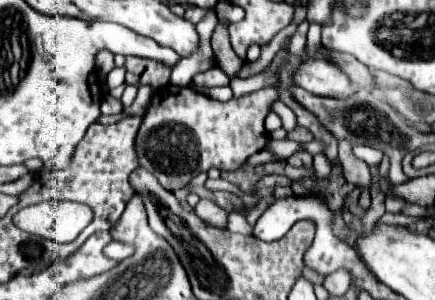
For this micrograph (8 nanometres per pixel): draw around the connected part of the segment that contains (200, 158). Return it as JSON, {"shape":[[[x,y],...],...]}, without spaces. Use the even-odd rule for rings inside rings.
{"shape":[[[159,87],[153,91],[135,137],[139,165],[153,173],[169,191],[185,187],[191,177],[211,167],[235,171],[253,153],[265,149],[269,139],[263,121],[271,111],[273,101],[277,101],[277,91],[273,87],[259,89],[227,103],[209,99],[191,87]]]}

